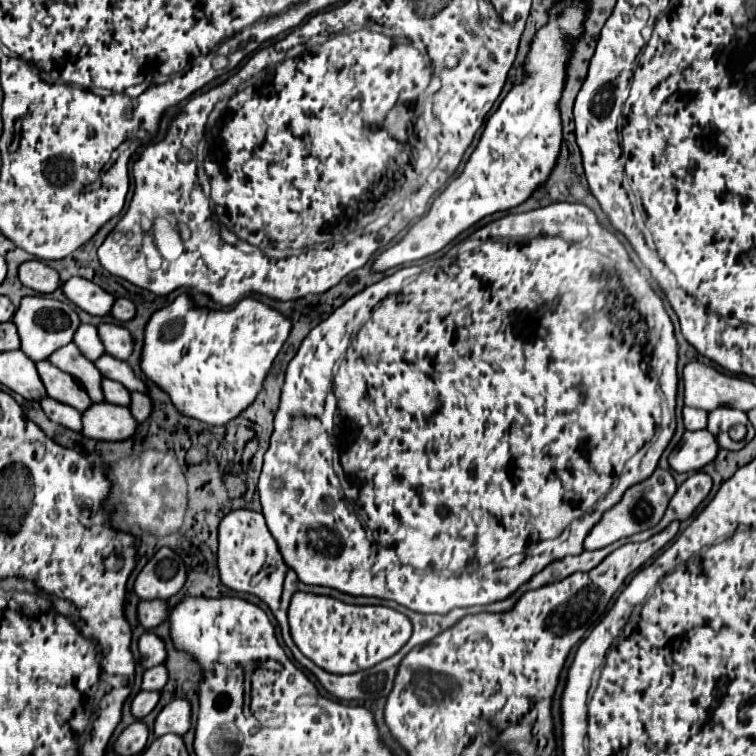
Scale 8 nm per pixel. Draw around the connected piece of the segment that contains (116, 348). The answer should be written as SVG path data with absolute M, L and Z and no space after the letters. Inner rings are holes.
M101 323L99 327L99 337L105 345L107 355L127 361L133 353L133 337L123 325L113 325L113 323Z

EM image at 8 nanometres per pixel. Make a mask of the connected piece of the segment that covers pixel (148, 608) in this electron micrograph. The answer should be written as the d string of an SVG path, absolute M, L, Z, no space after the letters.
M153 599L153 601L141 601L139 603L139 621L145 629L153 629L157 625L161 625L165 619L169 619L169 603L163 599Z

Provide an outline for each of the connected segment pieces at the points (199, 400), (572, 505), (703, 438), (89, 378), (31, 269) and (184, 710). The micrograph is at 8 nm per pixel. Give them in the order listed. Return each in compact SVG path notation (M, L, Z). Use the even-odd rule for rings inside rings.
M189 295L153 313L145 327L143 373L165 389L179 413L209 425L225 425L247 409L261 391L273 359L289 337L291 323L257 299L243 299L233 309L197 309Z
M551 203L547 207L539 207L539 209L533 209L533 211L527 211L527 213L511 213L511 215L505 215L501 219L495 219L491 223L487 223L485 227L479 227L473 235L469 235L465 241L457 243L455 247L451 247L443 257L439 259L429 259L425 263L419 263L419 265L409 265L409 267L403 267L399 271L395 271L393 275L381 279L379 283L373 283L369 287L365 287L361 293L357 293L355 297L351 297L345 305L341 305L339 309L335 309L325 321L321 321L301 343L297 355L291 359L289 367L287 367L287 373L285 373L285 383L283 383L283 393L281 393L281 405L275 413L275 431L271 435L271 445L265 453L265 461L263 461L263 471L261 471L259 477L259 497L260 503L263 505L263 515L267 515L267 527L271 531L271 535L275 537L277 545L279 545L279 551L283 549L283 559L285 563L297 573L299 581L303 581L305 585L323 585L323 587L331 587L331 589L337 589L337 591L343 591L343 593L349 593L349 595L363 595L363 597L379 597L379 599L391 599L391 601L397 601L399 605L405 605L407 609L411 611L417 611L417 613L449 613L451 609L455 607L471 607L471 605L487 605L487 603L493 603L493 601L503 601L507 597L511 597L523 583L527 583L535 573L543 571L549 563L553 561L559 561L567 555L579 555L583 553L583 541L587 537L587 533L591 531L591 527L601 519L601 515L611 509L615 503L619 503L619 499L623 497L623 493L645 481L647 477L651 477L651 473L657 469L657 461L661 457L661 453L665 451L665 447L669 445L675 429L661 429L659 431L659 439L655 443L651 443L659 423L661 423L661 395L667 397L667 395L677 395L677 383L679 383L679 377L677 377L677 339L675 339L675 331L673 331L673 323L665 311L665 305L661 301L661 297L651 289L649 281L643 277L643 273L633 265L633 261L629 259L629 253L627 249L623 247L623 243L609 231L605 229L595 213L587 207L587 205L581 205L581 203ZM607 283L621 283L623 289L619 291L619 287L607 287ZM333 391L335 399L337 399L337 417L339 417L339 467L335 467L335 471L331 473L331 469L327 471L325 461L323 461L323 449L321 449L321 439L317 441L317 421L319 415L323 413L323 405L325 405L325 397L327 393ZM343 499L347 499L353 507L347 509ZM357 515L363 519L365 527L377 535L379 543L383 545L373 545L367 535L365 535L365 527L361 525L361 521L357 519Z
M701 429L701 431L685 431L685 437L683 439L685 439L685 443L681 447L677 447L669 455L669 465L677 473L699 471L707 463L715 461L717 453L719 453L719 445L717 445L715 437L707 429Z
M73 343L59 349L59 353L53 353L49 361L61 371L73 375L87 389L93 403L105 401L105 395L101 389L101 381L103 381L101 371L91 361L87 361L87 357L83 357L83 353L79 353L79 349Z
M27 261L19 267L19 279L25 287L37 291L37 293L53 293L61 279L59 279L59 273L45 265L43 261Z
M187 699L171 701L155 721L155 735L185 735L191 729L191 703Z

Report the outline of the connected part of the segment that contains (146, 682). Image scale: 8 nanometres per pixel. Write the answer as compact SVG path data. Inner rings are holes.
M159 665L159 667L145 671L141 687L147 691L161 691L161 687L165 687L165 683L167 683L167 667Z

